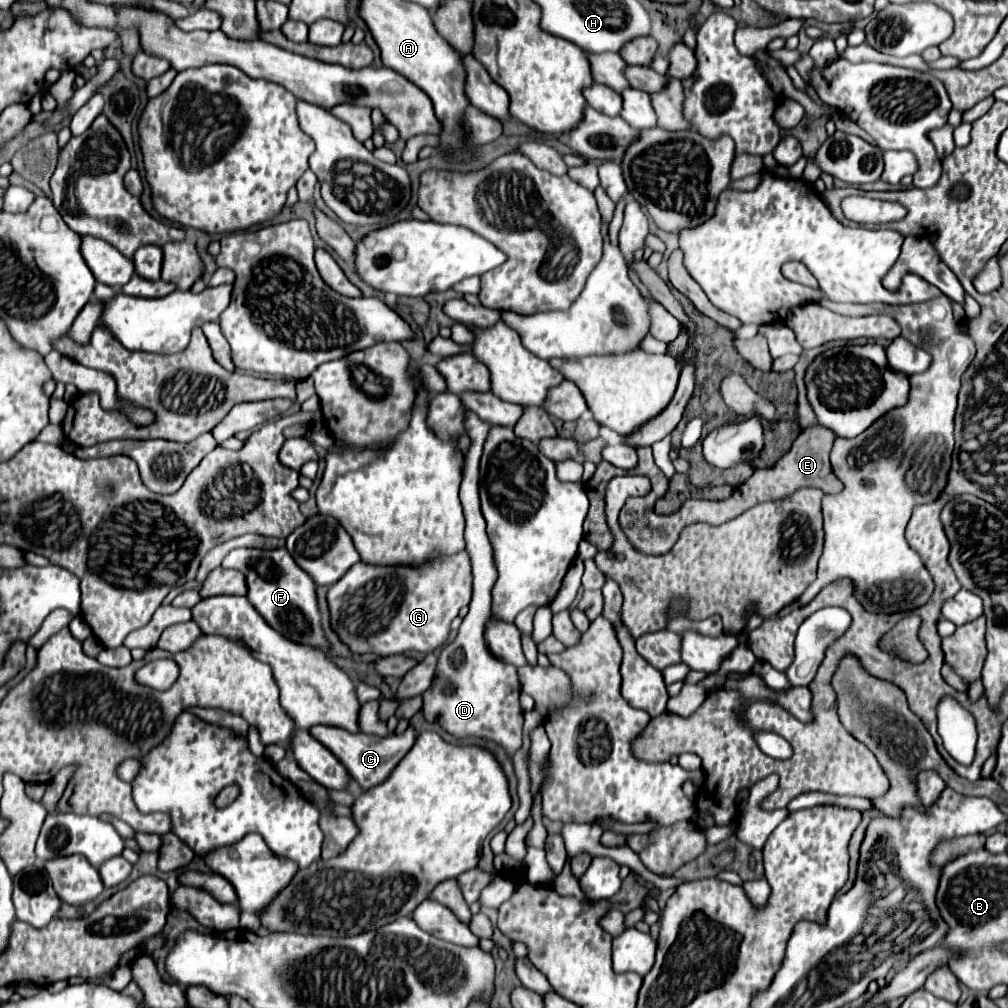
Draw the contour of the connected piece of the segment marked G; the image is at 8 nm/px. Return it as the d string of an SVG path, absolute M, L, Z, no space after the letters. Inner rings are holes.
M467 551L453 557L441 557L421 567L375 567L367 563L355 563L337 583L327 591L329 619L333 631L339 635L353 653L375 653L381 657L397 655L405 651L431 653L445 645L449 635L449 623L459 615L459 609L471 601L471 563Z

